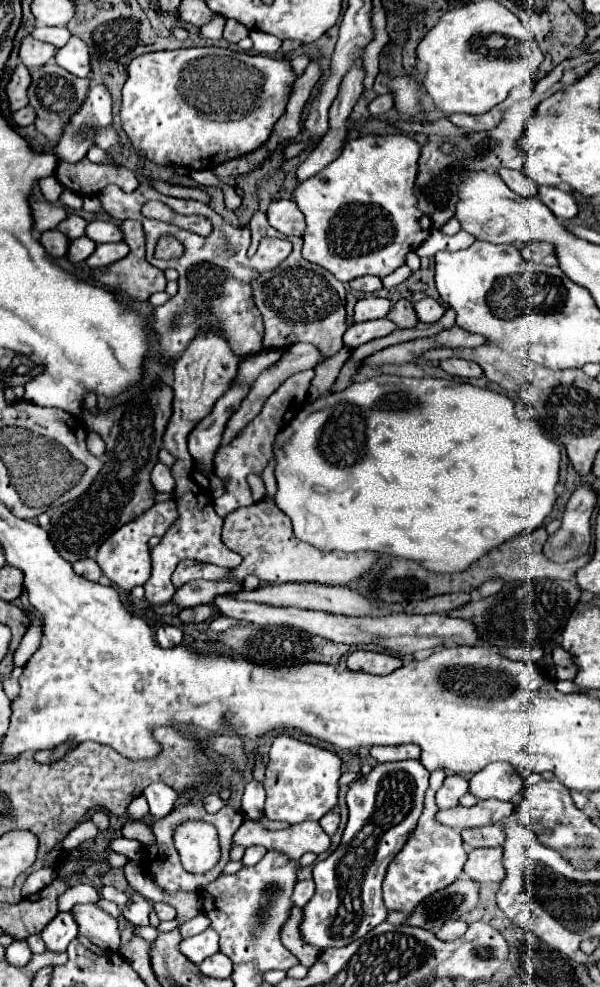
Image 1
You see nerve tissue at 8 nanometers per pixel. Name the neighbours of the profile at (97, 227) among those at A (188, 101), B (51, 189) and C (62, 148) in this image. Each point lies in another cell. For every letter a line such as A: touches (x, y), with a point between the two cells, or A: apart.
A: apart
B: apart
C: apart

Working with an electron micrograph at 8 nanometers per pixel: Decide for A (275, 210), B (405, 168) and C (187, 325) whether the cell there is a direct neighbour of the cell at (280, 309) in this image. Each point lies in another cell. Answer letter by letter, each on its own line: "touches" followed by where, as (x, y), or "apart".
A: touches (292, 235)
B: touches (316, 264)
C: touches (252, 289)

